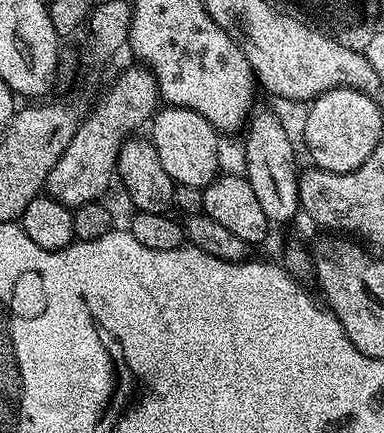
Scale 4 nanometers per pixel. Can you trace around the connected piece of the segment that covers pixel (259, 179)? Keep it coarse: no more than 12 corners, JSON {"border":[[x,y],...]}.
{"border":[[276,113],[250,121],[243,160],[265,218],[301,212],[301,168]]}

